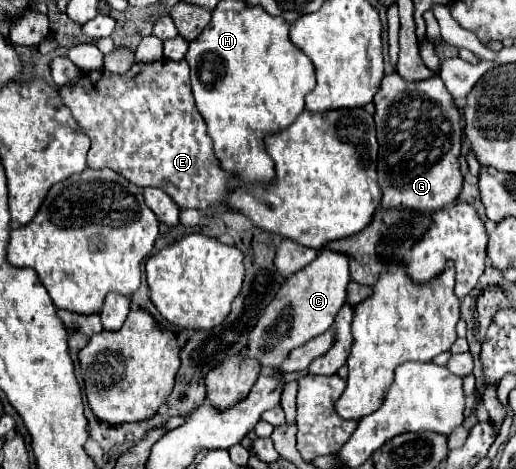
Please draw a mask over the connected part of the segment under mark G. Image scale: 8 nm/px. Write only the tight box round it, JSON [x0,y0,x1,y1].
[375,73,463,213]

